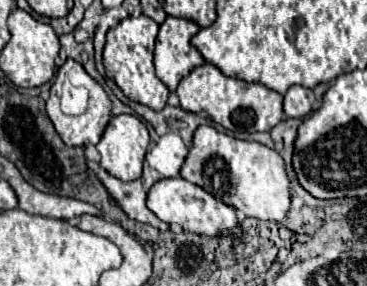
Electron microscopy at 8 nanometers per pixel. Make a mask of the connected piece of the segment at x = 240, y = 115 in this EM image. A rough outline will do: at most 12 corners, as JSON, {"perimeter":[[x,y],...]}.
{"perimeter":[[202,64],[180,80],[186,112],[232,132],[266,132],[282,96]]}

